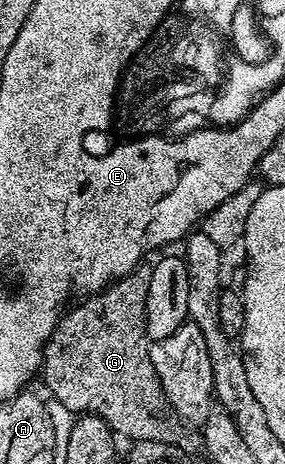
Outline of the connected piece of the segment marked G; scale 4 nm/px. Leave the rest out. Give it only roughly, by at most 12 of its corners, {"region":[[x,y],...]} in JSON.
{"region":[[139,265],[71,305],[40,378],[134,442],[190,448],[150,359]]}

